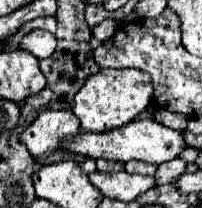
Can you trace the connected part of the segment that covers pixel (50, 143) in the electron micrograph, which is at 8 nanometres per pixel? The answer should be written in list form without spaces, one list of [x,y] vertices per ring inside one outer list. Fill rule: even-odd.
[[[71,109],[43,111],[37,119],[21,133],[21,141],[27,145],[33,157],[45,157],[59,149],[65,137],[79,133],[79,119]]]

